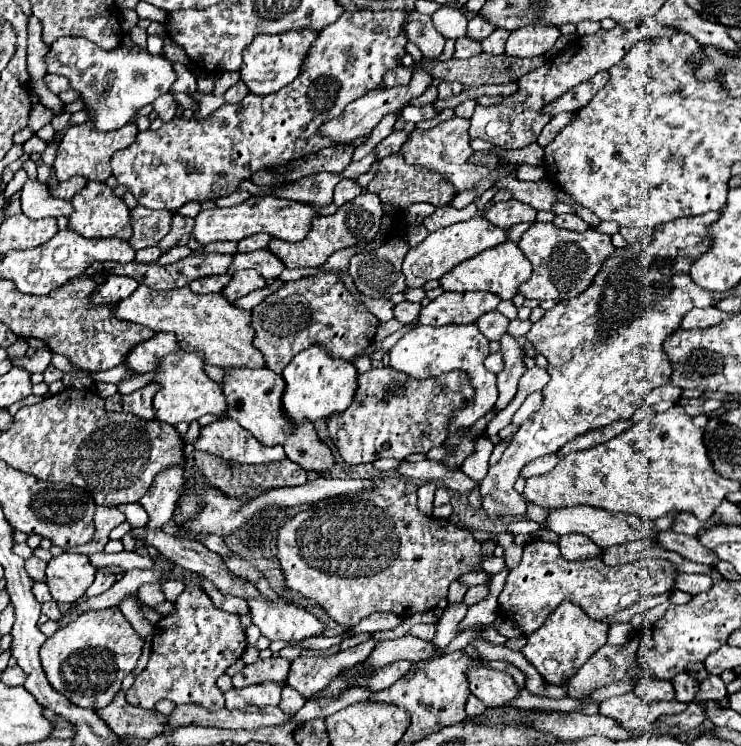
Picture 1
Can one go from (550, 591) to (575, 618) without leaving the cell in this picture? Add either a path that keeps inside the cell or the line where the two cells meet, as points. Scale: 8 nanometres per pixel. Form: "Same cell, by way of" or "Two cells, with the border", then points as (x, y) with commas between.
Two cells, with the border (527, 637), (536, 632), (538, 628), (541, 628), (546, 623), (546, 620), (548, 620), (548, 616), (565, 601), (577, 604), (594, 620), (607, 621)

